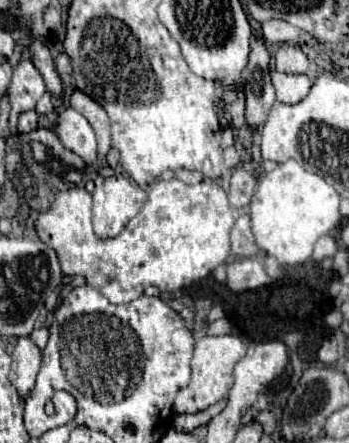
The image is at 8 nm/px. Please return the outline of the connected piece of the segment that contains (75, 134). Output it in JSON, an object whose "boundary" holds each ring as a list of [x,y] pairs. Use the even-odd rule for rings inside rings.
{"boundary":[[[65,109],[55,125],[55,133],[59,137],[59,141],[73,153],[77,153],[79,157],[83,157],[83,161],[87,165],[95,163],[97,159],[97,141],[95,141],[95,131],[89,125],[89,121],[77,113],[75,109]]]}

